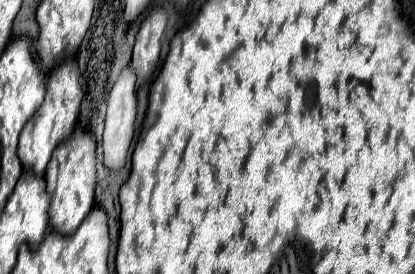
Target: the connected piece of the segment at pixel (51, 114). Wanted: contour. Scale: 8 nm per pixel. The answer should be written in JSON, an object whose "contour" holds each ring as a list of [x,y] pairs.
{"contour":[[[64,59],[48,77],[48,85],[46,85],[46,99],[42,103],[42,107],[34,113],[34,117],[26,123],[22,135],[20,135],[20,145],[18,145],[18,157],[22,161],[22,165],[36,173],[38,177],[44,175],[46,165],[50,161],[52,151],[56,149],[58,143],[62,143],[64,139],[68,139],[76,127],[78,121],[78,111],[80,111],[80,101],[82,101],[84,93],[80,87],[80,69],[76,59]]]}

